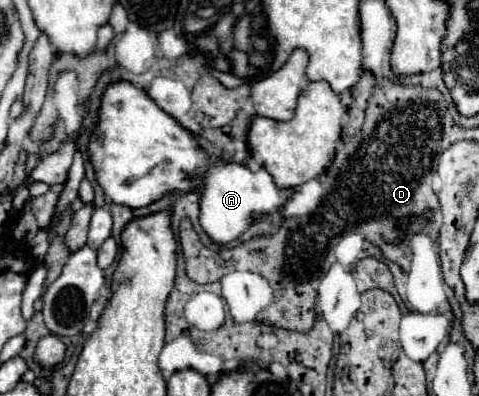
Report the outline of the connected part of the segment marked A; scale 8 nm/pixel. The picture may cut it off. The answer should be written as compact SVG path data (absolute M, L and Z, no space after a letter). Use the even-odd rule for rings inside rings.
M130 82L108 86L100 108L100 122L90 140L90 158L106 198L120 206L144 208L170 192L198 192L200 226L218 246L240 238L256 218L282 212L294 192L292 188L278 188L264 168L252 172L244 164L212 154L190 130L164 114L142 88ZM194 178L198 182L196 188L192 186Z

